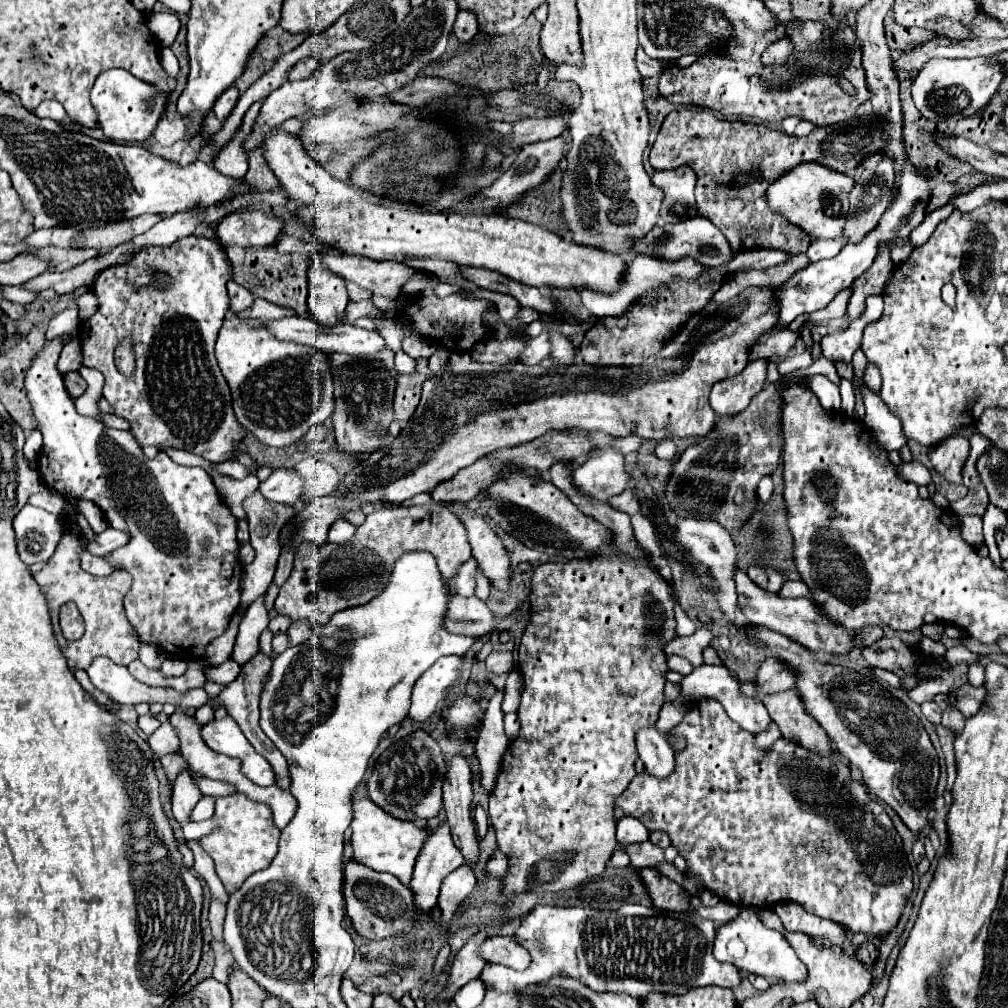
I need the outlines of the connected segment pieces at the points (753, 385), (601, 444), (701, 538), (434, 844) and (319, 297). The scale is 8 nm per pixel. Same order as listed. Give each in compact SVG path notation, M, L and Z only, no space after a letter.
M750 362L738 376L716 382L710 392L710 406L718 416L734 416L742 412L750 400L764 388L766 382L766 362Z
M592 432L590 438L600 454L572 474L572 484L576 484L584 496L608 502L612 496L618 496L628 488L630 474L624 466L624 456L610 448L612 436L604 432Z
M680 520L676 524L676 538L680 540L680 544L686 548L686 552L698 560L700 564L704 564L716 578L716 608L720 614L728 616L734 624L742 624L740 622L740 612L738 612L738 604L736 604L736 584L732 582L732 572L738 570L736 560L738 560L738 550L734 540L730 538L730 534L720 528L720 524L716 524L714 520Z
M442 820L440 826L436 826L430 832L428 842L424 842L424 848L420 850L420 856L416 860L414 866L414 874L412 874L412 882L410 888L414 892L414 904L416 904L416 912L420 918L424 918L426 914L430 914L434 910L434 906L438 904L438 894L440 894L440 886L442 880L454 872L456 868L460 868L464 864L464 856L460 856L460 852L456 852L456 844L452 844L452 830L448 828L448 822Z
M320 252L314 254L310 268L308 268L308 276L310 276L310 316L312 320L324 326L344 324L344 314L346 314L346 306L350 298L346 294L344 280L324 270Z

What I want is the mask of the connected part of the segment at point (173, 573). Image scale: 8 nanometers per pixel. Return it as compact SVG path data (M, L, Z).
M62 336L48 340L46 346L34 356L24 378L38 430L44 436L42 452L36 464L40 480L60 494L92 500L106 514L106 520L108 508L116 508L120 518L110 520L110 526L126 530L132 538L126 548L118 548L104 558L114 568L124 568L132 574L132 588L124 596L124 608L130 624L136 628L142 642L160 646L168 656L200 660L204 656L204 648L226 630L240 602L242 564L238 562L238 520L232 516L232 510L224 504L224 500L220 500L220 492L202 468L180 466L170 460L166 452L158 452L154 460L148 460L128 430L108 428L96 418L78 414L74 400L64 388L62 374L56 368L62 346Z

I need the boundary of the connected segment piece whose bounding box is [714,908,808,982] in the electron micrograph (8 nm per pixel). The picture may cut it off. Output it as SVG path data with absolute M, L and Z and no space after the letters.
M742 908L734 920L718 928L716 942L714 942L714 956L720 962L734 964L742 972L758 974L776 982L800 982L800 980L806 980L806 974L808 974L804 964L798 960L796 952L784 940L784 936L776 930L766 928L758 920L756 908Z

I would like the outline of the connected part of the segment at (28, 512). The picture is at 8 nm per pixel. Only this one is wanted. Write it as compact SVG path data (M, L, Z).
M26 504L14 518L18 554L24 564L48 560L62 538L64 522L60 514Z

